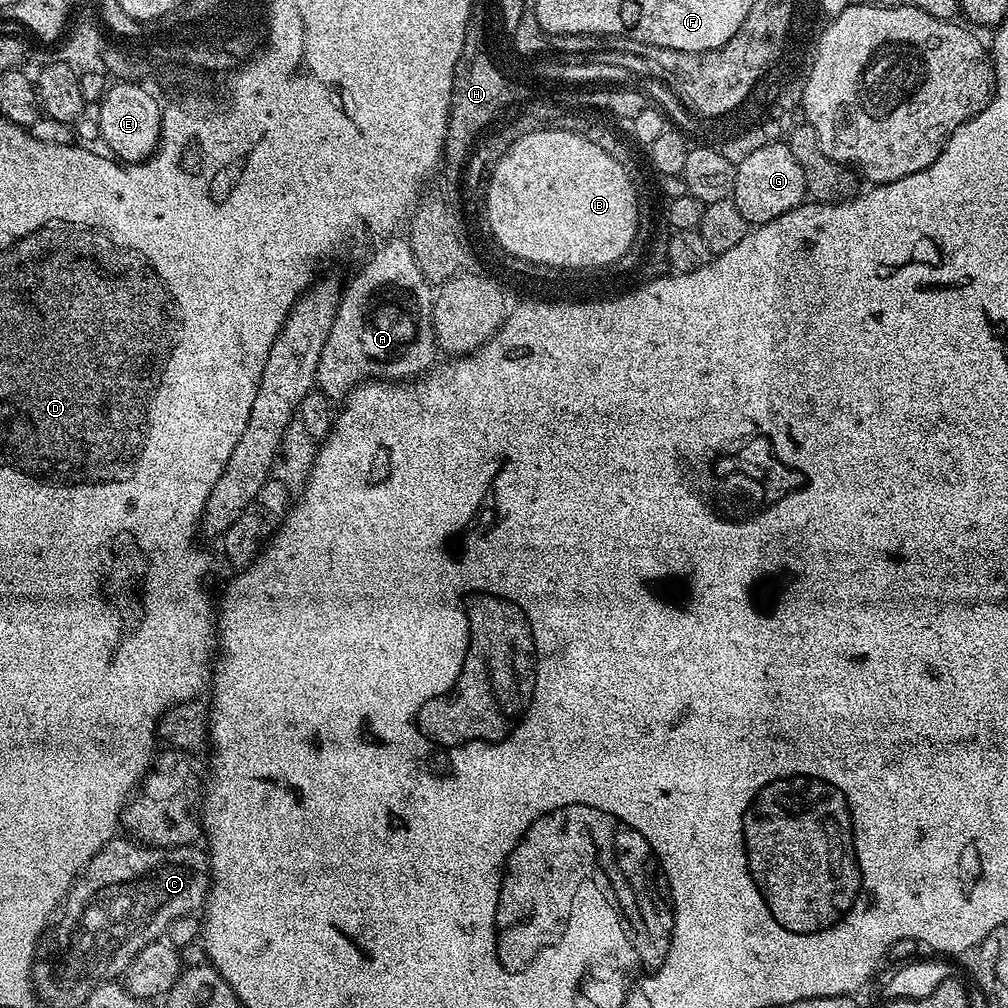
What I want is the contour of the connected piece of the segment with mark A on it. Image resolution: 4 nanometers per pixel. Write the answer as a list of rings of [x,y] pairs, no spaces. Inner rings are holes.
[[[389,245],[389,248],[385,248],[383,251],[378,250],[374,257],[365,259],[362,266],[364,266],[364,269],[349,282],[348,289],[343,289],[340,303],[336,306],[336,317],[330,326],[330,334],[326,334],[326,346],[322,346],[322,358],[318,358],[318,366],[316,367],[315,387],[319,391],[325,392],[329,401],[332,402],[343,401],[352,391],[354,384],[367,381],[369,378],[375,378],[380,382],[401,382],[405,377],[405,372],[423,368],[432,356],[431,328],[428,325],[428,290],[424,286],[424,281],[420,278],[420,273],[416,271],[415,264],[412,264],[407,249],[404,249],[401,245]]]

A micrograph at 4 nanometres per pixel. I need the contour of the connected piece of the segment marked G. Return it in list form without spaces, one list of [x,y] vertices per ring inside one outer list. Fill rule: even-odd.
[[[787,143],[763,147],[747,154],[746,158],[736,165],[734,190],[730,199],[749,226],[774,222],[774,218],[805,203],[804,177],[802,166],[798,166],[794,154],[790,154]]]

